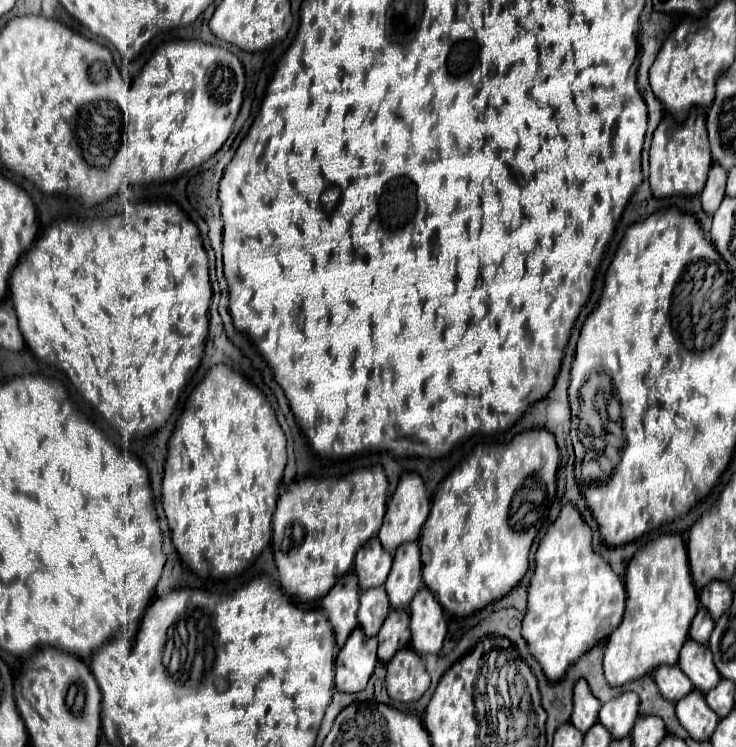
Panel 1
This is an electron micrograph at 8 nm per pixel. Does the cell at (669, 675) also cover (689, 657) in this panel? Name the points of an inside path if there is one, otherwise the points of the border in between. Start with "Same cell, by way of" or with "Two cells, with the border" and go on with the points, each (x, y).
Two cells, with the border (678, 663), (679, 667), (682, 669), (682, 672), (684, 672), (684, 674), (686, 674), (686, 676), (690, 678), (691, 683), (694, 685), (694, 689)

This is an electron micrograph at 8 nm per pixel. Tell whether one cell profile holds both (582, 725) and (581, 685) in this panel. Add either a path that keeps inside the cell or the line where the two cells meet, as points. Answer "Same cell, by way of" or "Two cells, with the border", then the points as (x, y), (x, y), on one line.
Same cell, by way of (579, 725)

